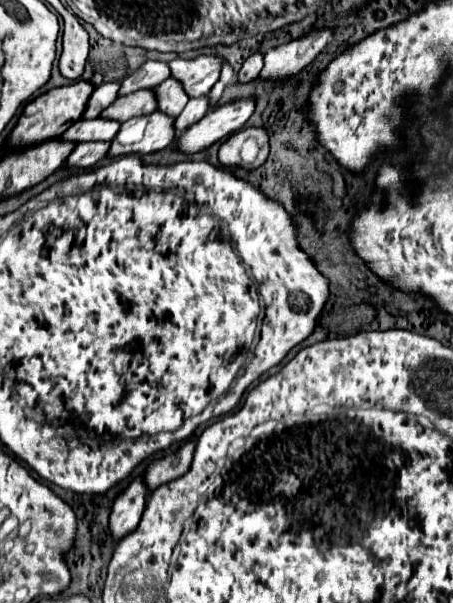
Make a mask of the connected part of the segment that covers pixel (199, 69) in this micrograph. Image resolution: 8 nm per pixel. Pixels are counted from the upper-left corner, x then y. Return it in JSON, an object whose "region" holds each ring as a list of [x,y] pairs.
{"region":[[[197,57],[197,59],[173,59],[169,63],[171,77],[177,79],[189,97],[203,97],[211,91],[219,79],[223,61],[219,57]]]}

